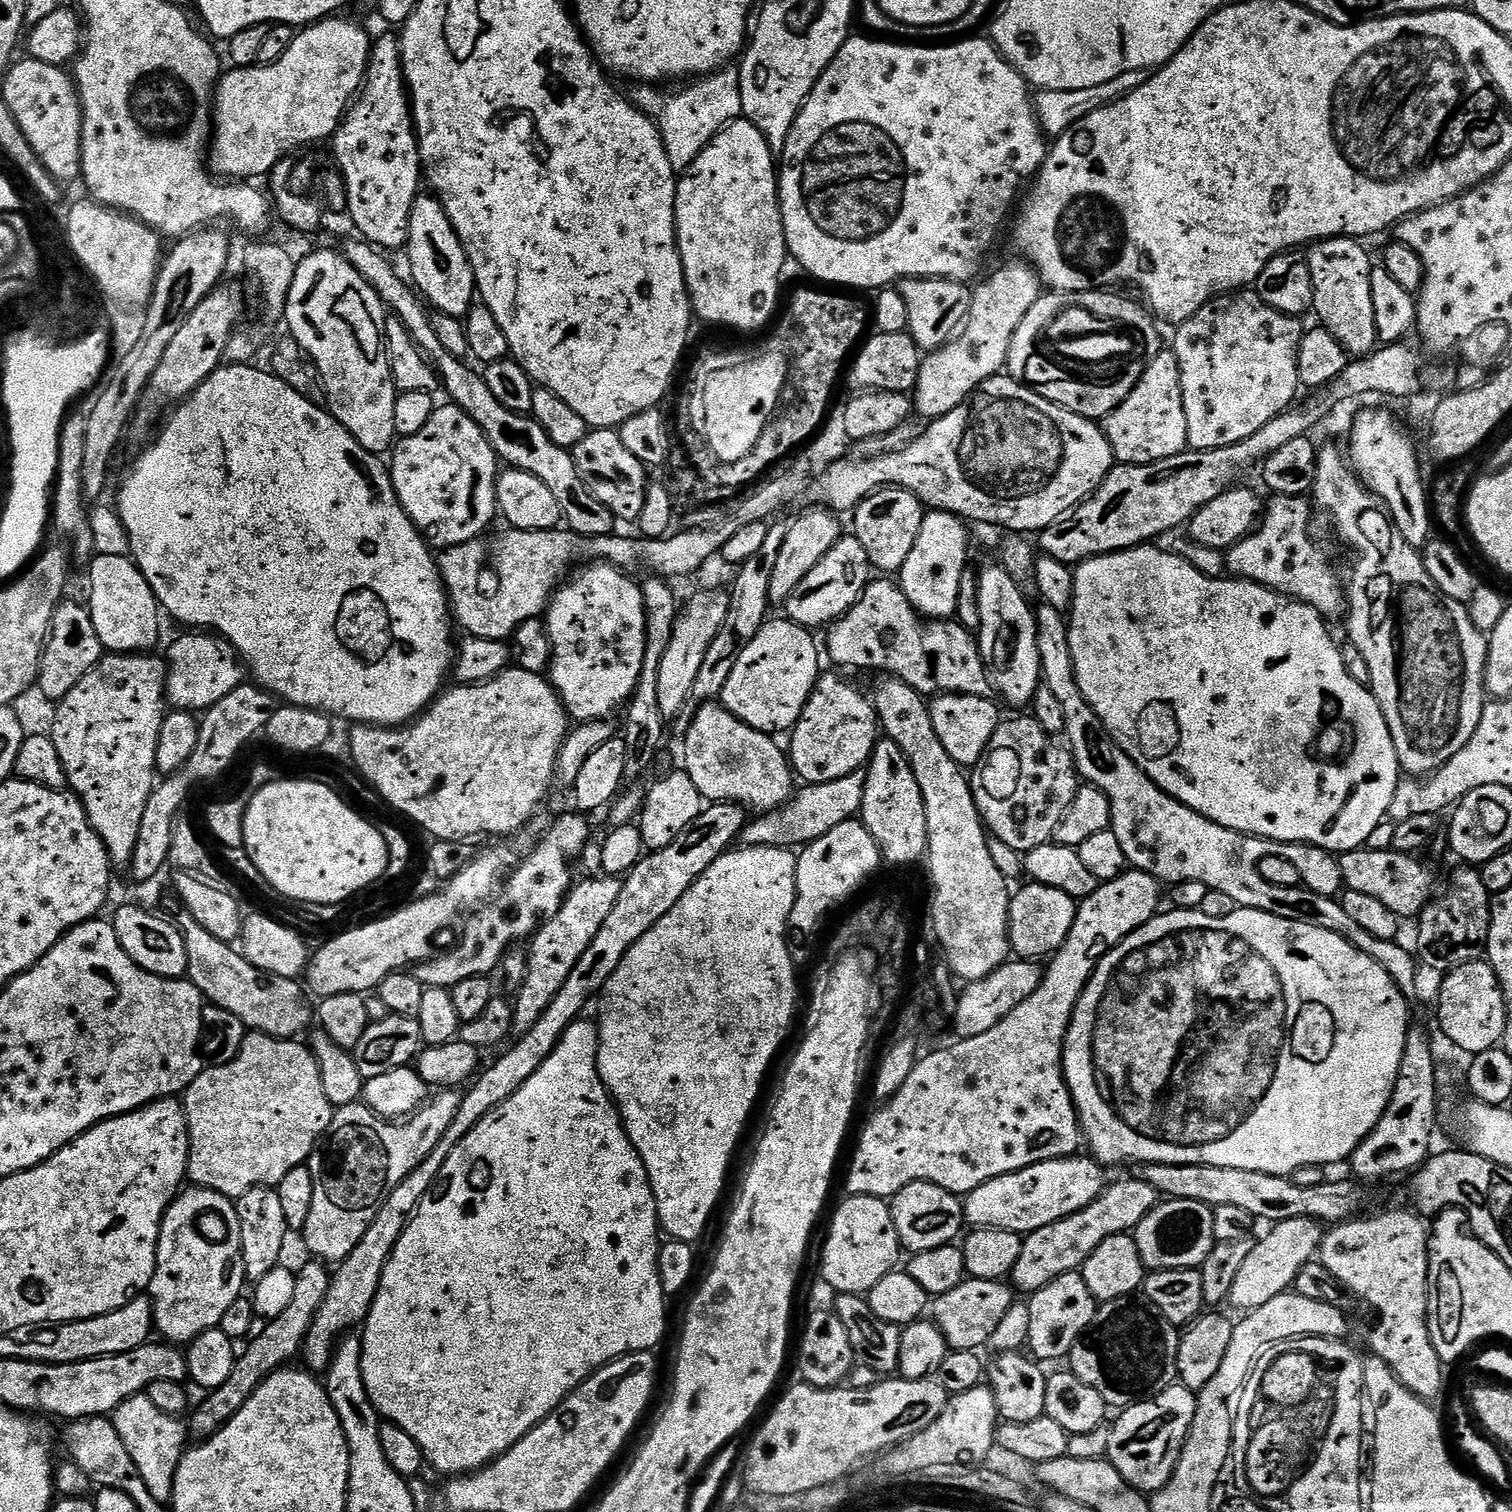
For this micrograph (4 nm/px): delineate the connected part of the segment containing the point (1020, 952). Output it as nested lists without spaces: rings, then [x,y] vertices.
[[[1035,882],[1025,885],[1017,896],[1015,893],[1011,897],[1008,906],[1008,942],[1017,957],[1036,962],[1041,959],[1039,956],[1051,957],[1060,949],[1062,942],[1066,942],[1066,934],[1070,934],[1070,926],[1074,926],[1078,904],[1062,894],[1062,890]]]

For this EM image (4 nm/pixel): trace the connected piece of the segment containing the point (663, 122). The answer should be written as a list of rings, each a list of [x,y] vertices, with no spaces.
[[[729,66],[685,83],[677,92],[663,92],[660,86],[636,86],[630,99],[640,111],[651,116],[660,132],[662,146],[666,146],[666,158],[678,174],[688,167],[706,150],[706,146],[717,134],[742,116],[742,94],[740,93],[739,67]]]

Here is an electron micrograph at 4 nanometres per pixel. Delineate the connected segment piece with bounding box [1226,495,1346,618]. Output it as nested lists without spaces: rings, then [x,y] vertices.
[[[1273,495],[1271,499],[1272,501],[1269,504],[1267,501],[1263,509],[1262,519],[1256,531],[1227,549],[1227,571],[1233,577],[1253,580],[1255,584],[1266,586],[1278,594],[1288,596],[1291,600],[1301,600],[1303,604],[1314,606],[1314,610],[1318,610],[1318,614],[1325,618],[1343,617],[1346,612],[1345,585],[1342,580],[1340,584],[1340,576],[1336,573],[1335,566],[1328,561],[1327,554],[1308,537],[1308,519],[1311,518],[1312,512],[1314,513],[1313,505],[1302,496]]]

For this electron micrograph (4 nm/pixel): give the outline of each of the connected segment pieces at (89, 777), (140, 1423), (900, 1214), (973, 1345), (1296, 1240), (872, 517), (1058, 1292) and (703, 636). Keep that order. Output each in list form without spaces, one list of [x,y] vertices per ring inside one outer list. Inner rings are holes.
[[[108,654],[98,662],[98,666],[94,666],[94,670],[90,670],[90,674],[86,674],[86,678],[82,678],[82,682],[78,682],[78,686],[74,686],[74,690],[70,690],[70,694],[66,694],[64,700],[56,704],[57,717],[51,737],[54,746],[58,746],[58,758],[62,758],[62,766],[66,770],[67,787],[82,802],[90,826],[98,834],[98,838],[102,838],[108,851],[108,857],[116,866],[131,865],[134,846],[138,846],[138,830],[142,826],[142,813],[146,810],[146,802],[150,798],[152,789],[158,784],[156,755],[158,754],[158,734],[162,734],[162,722],[166,715],[166,693],[164,691],[166,679],[165,661],[161,657],[159,660],[156,654]]]
[[[146,1394],[139,1396],[131,1396],[129,1400],[124,1400],[122,1406],[118,1406],[116,1411],[112,1413],[111,1422],[117,1428],[117,1432],[122,1442],[125,1443],[126,1450],[129,1451],[130,1457],[134,1460],[142,1481],[146,1482],[146,1488],[150,1490],[152,1498],[156,1498],[158,1502],[164,1505],[171,1505],[172,1491],[174,1490],[174,1478],[176,1471],[180,1465],[180,1459],[184,1457],[186,1451],[186,1443],[184,1444],[184,1432],[186,1436],[186,1428],[180,1425],[181,1421],[177,1417],[170,1414],[162,1414],[162,1410],[158,1410],[158,1406],[154,1406],[154,1402],[150,1402],[150,1398]]]
[[[914,1182],[906,1186],[898,1195],[891,1197],[890,1207],[900,1247],[907,1251],[909,1248],[909,1253],[912,1254],[953,1243],[957,1239],[955,1236],[961,1235],[960,1227],[965,1227],[966,1224],[961,1197],[930,1182]]]
[[[965,1278],[954,1290],[935,1297],[930,1304],[930,1319],[944,1335],[951,1351],[983,1349],[991,1341],[998,1322],[1006,1316],[1006,1310],[1014,1303],[1014,1292],[1007,1283],[999,1280],[974,1280]]]
[[[1290,1218],[1286,1222],[1272,1224],[1269,1229],[1260,1241],[1257,1239],[1253,1243],[1250,1254],[1246,1254],[1246,1262],[1242,1262],[1234,1278],[1234,1286],[1230,1286],[1227,1303],[1241,1308],[1244,1314],[1258,1310],[1258,1306],[1266,1306],[1270,1298],[1278,1298],[1289,1291],[1302,1268],[1317,1259],[1325,1233],[1320,1221],[1310,1218]]]
[[[882,488],[879,492],[867,496],[855,508],[854,535],[858,538],[858,542],[862,542],[868,561],[877,573],[899,573],[906,558],[910,558],[910,550],[914,550],[914,542],[918,542],[918,530],[922,530],[925,515],[925,505],[921,504],[913,492],[907,492],[904,488]]]
[[[1079,1271],[1067,1272],[1042,1290],[1031,1293],[1027,1301],[1030,1310],[1030,1334],[1027,1347],[1037,1361],[1063,1361],[1071,1352],[1074,1342],[1090,1326],[1098,1301],[1090,1294],[1083,1275]],[[1032,1348],[1032,1349],[1031,1349]]]
[[[708,588],[705,592],[696,592],[688,600],[688,605],[681,607],[678,613],[678,619],[673,626],[673,636],[670,638],[670,644],[666,648],[665,654],[661,658],[661,665],[658,666],[658,705],[661,714],[665,718],[676,716],[684,708],[684,703],[689,703],[694,678],[698,678],[698,670],[702,667],[702,661],[706,659],[706,650],[710,650],[710,642],[714,642],[714,634],[726,622],[726,610],[730,606],[730,595],[720,588]]]

